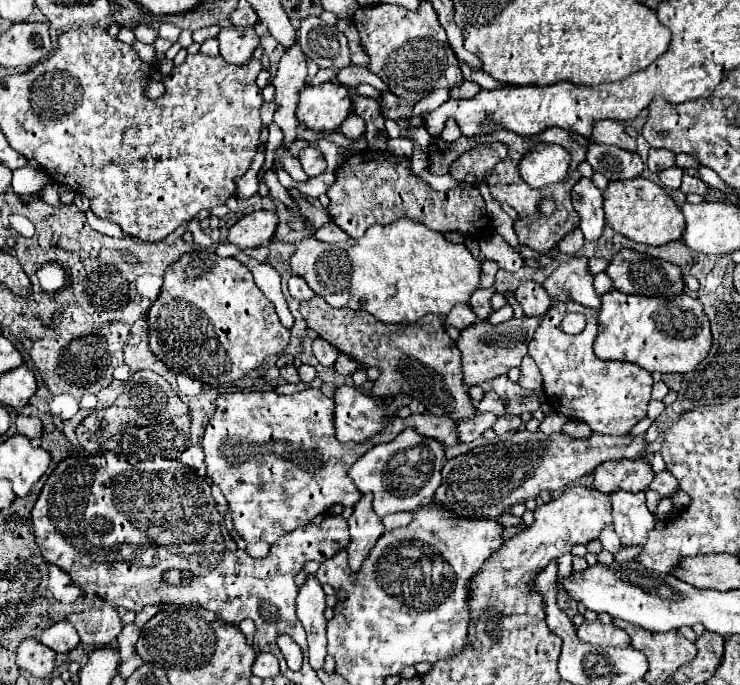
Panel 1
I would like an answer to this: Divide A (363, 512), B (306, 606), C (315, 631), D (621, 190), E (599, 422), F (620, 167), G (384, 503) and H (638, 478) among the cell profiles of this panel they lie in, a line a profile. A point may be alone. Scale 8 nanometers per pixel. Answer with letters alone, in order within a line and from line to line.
A
B C
D
E
F
G
H

